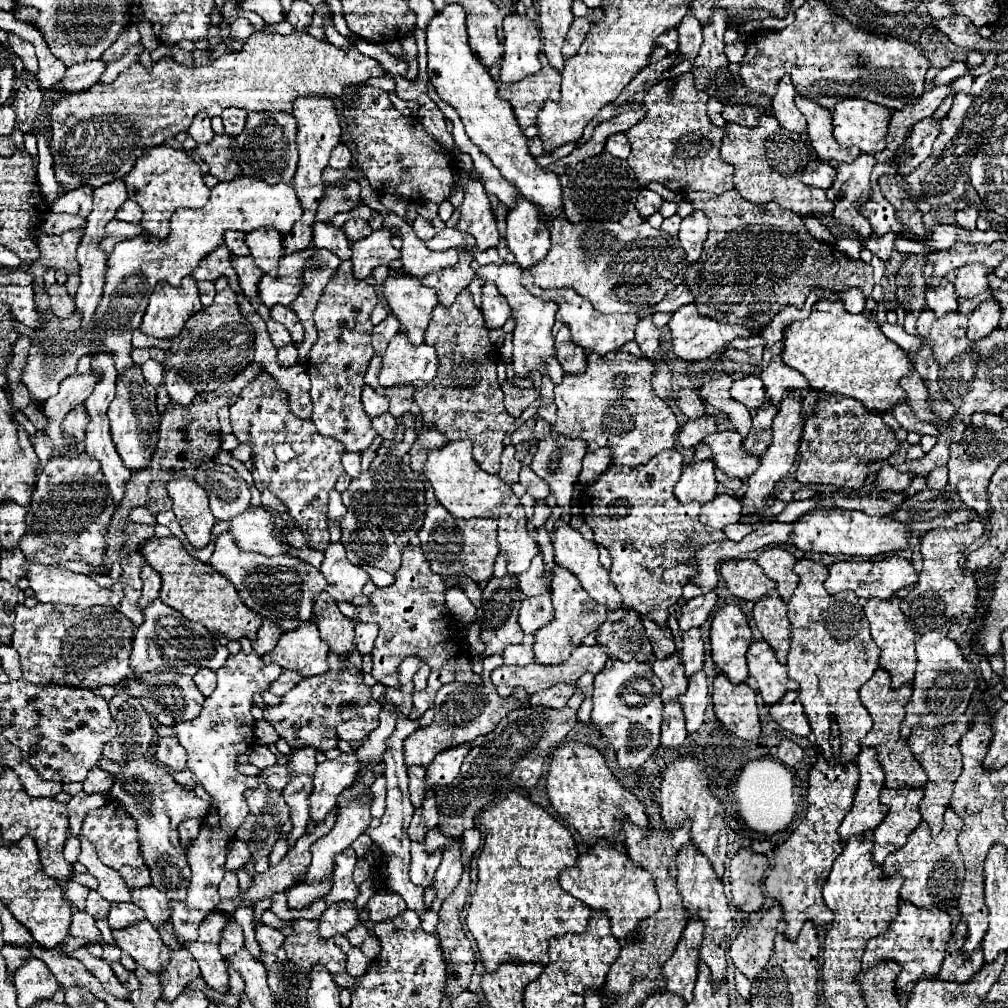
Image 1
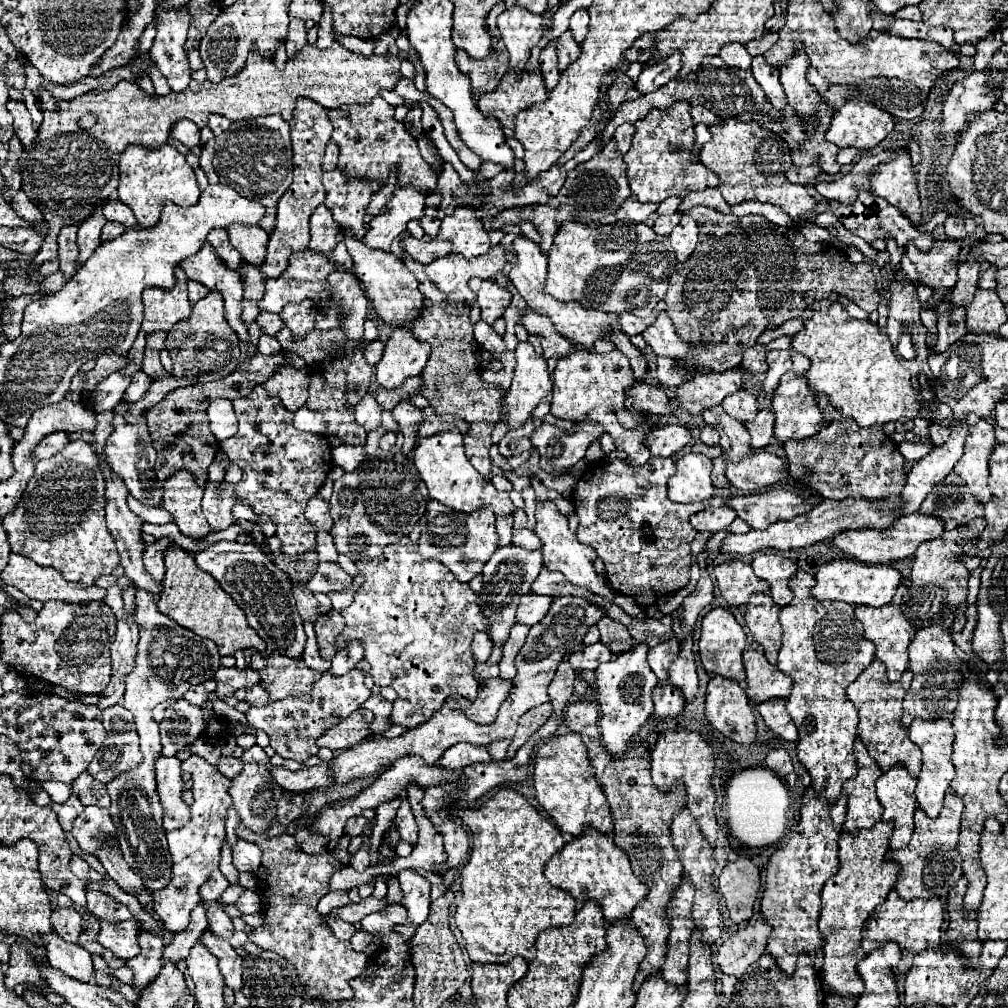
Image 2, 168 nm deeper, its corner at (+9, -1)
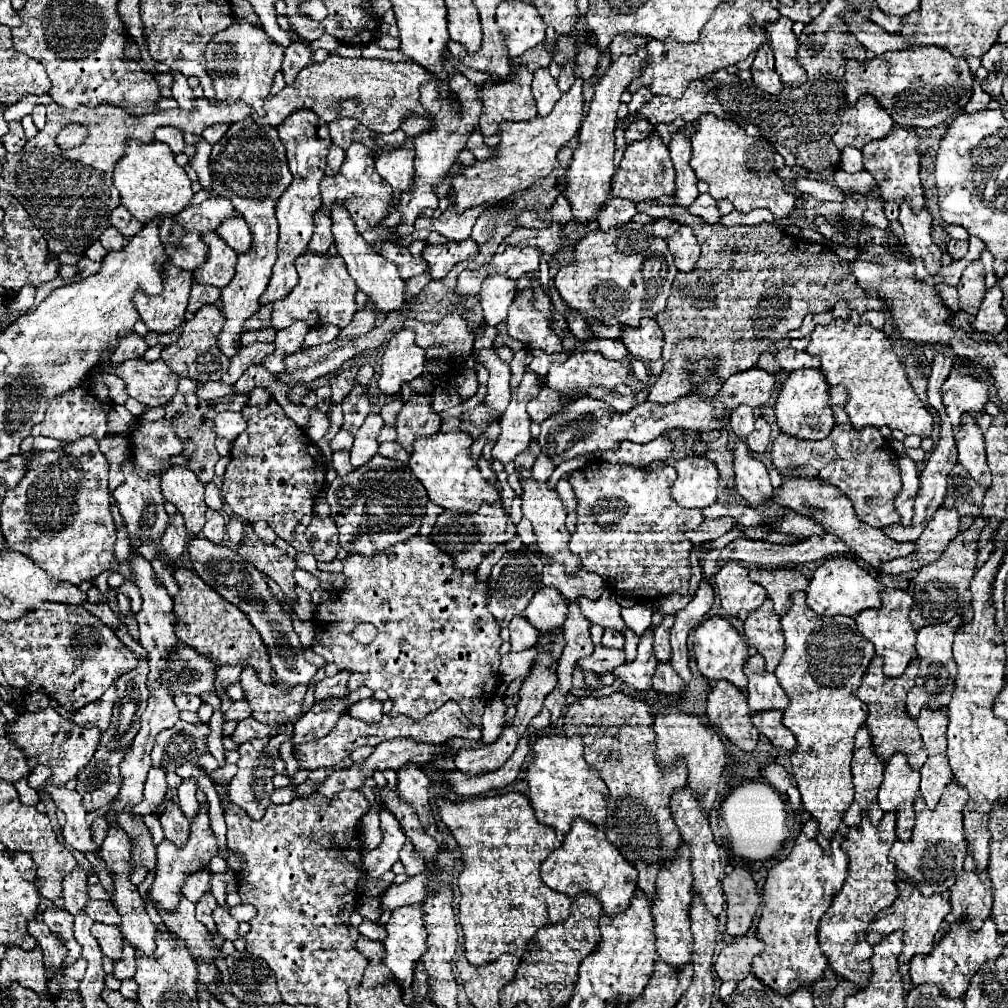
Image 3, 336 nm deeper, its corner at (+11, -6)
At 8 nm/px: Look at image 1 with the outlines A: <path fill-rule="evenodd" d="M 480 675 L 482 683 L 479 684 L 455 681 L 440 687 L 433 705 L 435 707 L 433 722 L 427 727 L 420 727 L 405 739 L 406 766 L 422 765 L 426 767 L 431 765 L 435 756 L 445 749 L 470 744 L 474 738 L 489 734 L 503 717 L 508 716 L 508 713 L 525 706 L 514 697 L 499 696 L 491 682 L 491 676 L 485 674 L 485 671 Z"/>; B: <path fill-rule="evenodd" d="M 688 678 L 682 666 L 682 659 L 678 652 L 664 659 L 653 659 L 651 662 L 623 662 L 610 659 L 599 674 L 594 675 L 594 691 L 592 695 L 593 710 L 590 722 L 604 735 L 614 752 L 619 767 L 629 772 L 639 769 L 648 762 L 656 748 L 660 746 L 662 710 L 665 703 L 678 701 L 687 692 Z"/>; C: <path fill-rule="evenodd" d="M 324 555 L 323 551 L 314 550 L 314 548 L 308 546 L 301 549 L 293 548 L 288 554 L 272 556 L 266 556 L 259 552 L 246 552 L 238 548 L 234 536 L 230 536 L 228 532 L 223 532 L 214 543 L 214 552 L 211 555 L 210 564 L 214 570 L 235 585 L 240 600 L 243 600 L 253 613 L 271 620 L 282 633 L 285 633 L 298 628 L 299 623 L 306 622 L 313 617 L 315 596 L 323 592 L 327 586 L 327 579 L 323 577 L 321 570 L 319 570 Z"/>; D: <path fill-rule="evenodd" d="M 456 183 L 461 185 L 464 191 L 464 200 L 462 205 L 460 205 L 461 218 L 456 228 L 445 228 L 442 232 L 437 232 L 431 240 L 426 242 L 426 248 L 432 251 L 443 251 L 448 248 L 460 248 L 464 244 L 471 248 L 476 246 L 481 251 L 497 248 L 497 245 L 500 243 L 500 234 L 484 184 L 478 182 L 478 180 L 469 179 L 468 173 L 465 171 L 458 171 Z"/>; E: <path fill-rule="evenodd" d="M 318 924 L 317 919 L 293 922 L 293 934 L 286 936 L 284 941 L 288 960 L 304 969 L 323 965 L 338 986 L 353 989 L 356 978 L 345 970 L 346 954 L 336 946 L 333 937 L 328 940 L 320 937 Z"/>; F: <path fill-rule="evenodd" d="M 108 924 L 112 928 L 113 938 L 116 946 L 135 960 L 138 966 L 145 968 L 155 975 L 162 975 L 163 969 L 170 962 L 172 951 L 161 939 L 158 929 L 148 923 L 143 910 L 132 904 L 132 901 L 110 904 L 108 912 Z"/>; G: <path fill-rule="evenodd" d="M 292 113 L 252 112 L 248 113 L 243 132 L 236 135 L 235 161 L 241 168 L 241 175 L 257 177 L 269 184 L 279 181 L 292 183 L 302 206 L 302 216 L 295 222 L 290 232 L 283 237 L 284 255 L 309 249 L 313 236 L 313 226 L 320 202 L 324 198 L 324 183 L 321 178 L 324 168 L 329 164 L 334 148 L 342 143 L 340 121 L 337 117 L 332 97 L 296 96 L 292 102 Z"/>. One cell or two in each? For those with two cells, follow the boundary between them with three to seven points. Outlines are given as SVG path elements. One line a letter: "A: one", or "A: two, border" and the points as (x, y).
A: one
B: two, border (651, 662), (651, 671), (662, 686), (659, 697), (664, 704)
C: two, border (288, 555), (300, 557), (318, 568)
D: two, border (456, 226), (461, 231), (467, 231), (474, 238), (476, 245)
E: one
F: two, border (146, 919), (121, 929), (112, 930)
G: two, border (292, 113), (296, 126), (297, 150), (297, 163), (292, 182)

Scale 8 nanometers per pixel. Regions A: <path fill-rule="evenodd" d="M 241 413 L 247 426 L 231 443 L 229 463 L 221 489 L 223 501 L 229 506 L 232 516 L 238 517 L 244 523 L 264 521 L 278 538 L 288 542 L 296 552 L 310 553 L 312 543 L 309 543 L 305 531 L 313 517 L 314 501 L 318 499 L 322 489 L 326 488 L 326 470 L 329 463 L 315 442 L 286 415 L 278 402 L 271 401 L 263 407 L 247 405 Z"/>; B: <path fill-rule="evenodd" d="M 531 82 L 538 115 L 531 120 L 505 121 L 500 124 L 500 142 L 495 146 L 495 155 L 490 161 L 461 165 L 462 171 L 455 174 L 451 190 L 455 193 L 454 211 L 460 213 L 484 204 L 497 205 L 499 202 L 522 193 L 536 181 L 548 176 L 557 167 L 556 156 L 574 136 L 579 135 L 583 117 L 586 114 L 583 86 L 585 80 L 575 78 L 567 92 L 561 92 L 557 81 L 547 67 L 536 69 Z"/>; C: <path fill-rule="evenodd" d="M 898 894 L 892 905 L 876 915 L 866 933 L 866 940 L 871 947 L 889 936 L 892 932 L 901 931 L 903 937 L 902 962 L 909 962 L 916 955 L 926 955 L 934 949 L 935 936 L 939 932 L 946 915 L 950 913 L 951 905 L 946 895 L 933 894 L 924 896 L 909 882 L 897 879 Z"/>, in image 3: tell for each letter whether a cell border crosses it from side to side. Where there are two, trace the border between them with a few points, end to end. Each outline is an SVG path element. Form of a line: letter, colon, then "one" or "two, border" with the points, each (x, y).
A: one
B: two, border (563, 92), (546, 115), (538, 115)
C: one

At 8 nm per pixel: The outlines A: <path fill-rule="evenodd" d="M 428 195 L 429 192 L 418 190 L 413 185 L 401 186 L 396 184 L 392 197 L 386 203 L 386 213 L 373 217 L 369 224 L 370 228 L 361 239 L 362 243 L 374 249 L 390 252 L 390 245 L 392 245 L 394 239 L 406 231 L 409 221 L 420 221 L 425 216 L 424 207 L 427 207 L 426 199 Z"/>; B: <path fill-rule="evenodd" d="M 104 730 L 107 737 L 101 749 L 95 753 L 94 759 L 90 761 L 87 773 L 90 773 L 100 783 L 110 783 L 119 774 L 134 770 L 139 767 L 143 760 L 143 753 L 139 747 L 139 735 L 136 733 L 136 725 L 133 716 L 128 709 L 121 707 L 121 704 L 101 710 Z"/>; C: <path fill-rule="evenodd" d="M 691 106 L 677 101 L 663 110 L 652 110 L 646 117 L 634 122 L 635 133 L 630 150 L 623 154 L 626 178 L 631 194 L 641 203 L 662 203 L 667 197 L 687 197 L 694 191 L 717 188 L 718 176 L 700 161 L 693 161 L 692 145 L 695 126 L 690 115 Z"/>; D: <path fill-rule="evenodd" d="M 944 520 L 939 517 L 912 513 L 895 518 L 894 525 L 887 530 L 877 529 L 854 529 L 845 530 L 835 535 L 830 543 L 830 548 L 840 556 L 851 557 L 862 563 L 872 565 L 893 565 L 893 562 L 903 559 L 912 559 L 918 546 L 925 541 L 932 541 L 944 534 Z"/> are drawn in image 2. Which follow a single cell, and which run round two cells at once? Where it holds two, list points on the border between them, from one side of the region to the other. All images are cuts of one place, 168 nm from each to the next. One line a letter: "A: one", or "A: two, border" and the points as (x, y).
A: one
B: one
C: one
D: one

